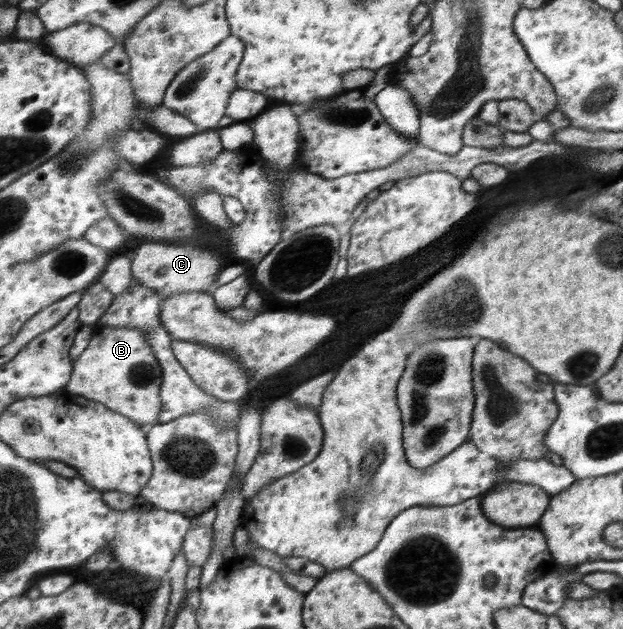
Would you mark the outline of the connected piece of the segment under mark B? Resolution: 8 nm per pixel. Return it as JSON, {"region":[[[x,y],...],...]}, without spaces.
{"region":[[[96,323],[87,347],[75,361],[75,369],[65,392],[105,404],[105,407],[121,412],[143,427],[157,421],[163,376],[144,332],[129,326]]]}

